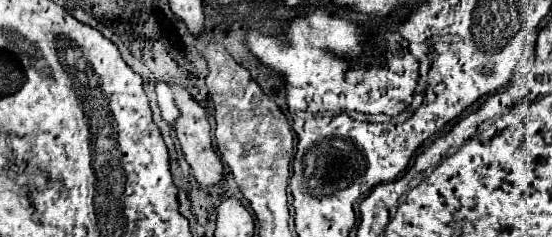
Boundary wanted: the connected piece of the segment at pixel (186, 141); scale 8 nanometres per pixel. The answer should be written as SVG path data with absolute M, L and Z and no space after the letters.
M169 85L175 99L177 99L177 107L181 109L181 119L177 121L175 133L177 133L177 141L181 145L181 151L185 155L185 161L191 167L191 175L195 177L197 185L201 187L213 187L223 179L223 163L217 157L215 149L213 149L213 141L211 141L211 125L205 117L205 109L179 85Z

